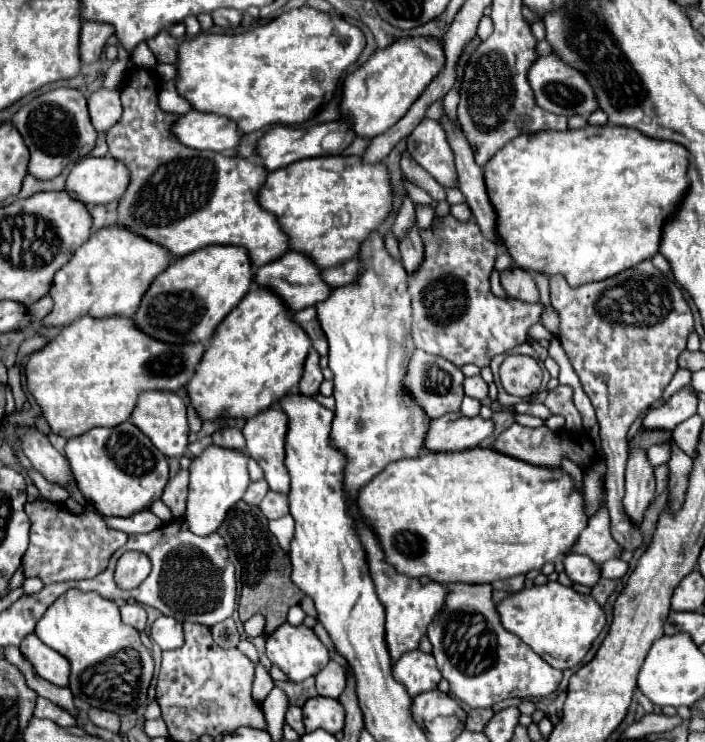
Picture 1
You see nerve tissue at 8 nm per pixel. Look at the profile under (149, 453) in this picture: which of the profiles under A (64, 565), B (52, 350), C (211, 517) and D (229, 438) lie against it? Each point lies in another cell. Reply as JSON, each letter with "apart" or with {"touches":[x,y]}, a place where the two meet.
{"A":{"touches":[97,511]},"B":{"touches":[98,426]},"C":"apart","D":"apart"}

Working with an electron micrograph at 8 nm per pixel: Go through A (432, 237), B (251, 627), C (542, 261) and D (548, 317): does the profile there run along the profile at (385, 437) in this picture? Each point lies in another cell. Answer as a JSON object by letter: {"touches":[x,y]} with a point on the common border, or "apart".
{"A":{"touches":[411,312]},"B":"apart","C":"apart","D":"apart"}

